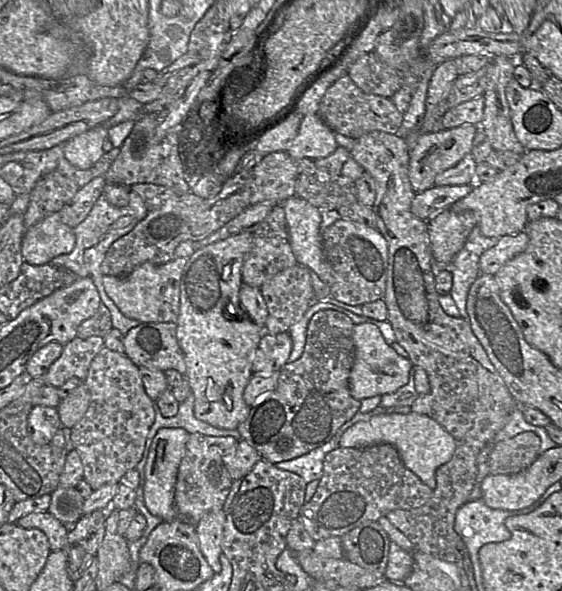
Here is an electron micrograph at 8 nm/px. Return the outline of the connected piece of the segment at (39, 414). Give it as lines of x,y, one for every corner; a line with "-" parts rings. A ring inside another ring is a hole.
33,406
27,419
28,432
34,442
47,444
62,426
56,407

